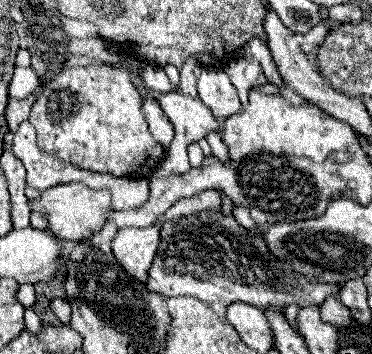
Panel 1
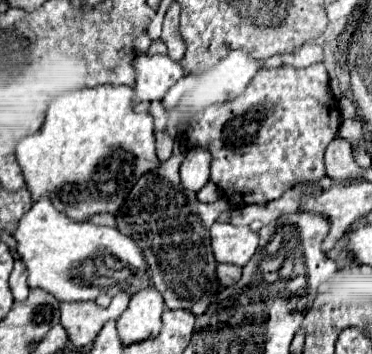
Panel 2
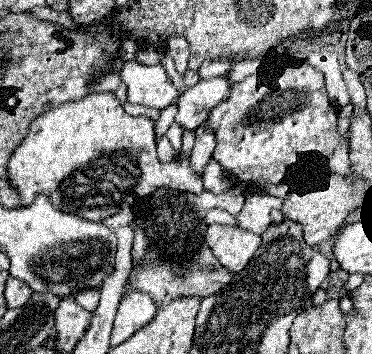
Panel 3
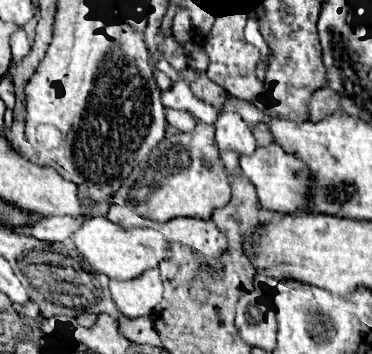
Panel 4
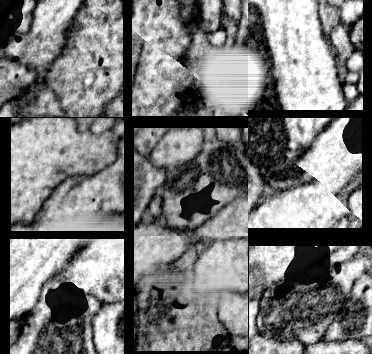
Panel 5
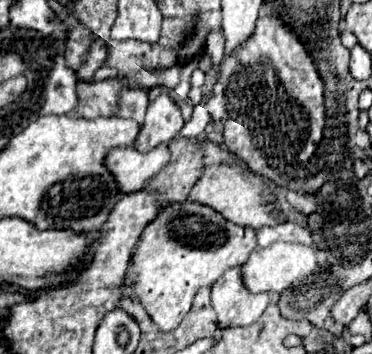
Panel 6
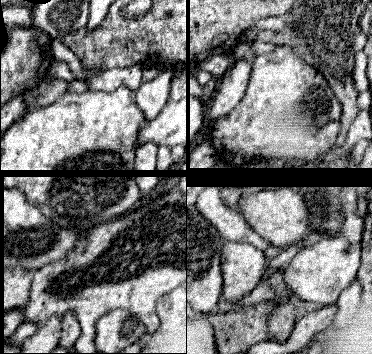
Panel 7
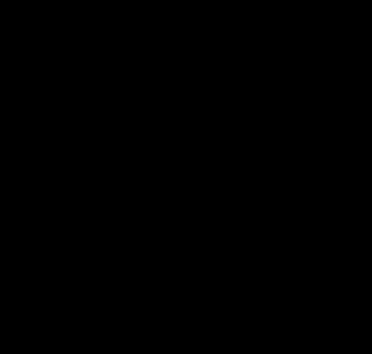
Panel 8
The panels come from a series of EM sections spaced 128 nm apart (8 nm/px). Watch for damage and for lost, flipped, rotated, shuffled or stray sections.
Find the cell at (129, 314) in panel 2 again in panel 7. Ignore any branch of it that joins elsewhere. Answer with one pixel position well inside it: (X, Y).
(114, 333)

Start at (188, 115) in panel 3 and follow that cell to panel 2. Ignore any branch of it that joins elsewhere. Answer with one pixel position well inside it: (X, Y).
(227, 81)

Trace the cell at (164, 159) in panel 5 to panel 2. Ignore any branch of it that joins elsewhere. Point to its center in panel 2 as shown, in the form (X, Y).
(155, 74)

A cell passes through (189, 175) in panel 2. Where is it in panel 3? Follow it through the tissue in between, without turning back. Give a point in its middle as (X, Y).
(206, 142)

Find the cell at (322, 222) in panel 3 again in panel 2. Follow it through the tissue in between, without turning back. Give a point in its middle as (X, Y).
(345, 202)

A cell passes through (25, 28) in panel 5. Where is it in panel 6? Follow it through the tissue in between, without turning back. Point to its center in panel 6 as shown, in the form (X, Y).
(31, 11)

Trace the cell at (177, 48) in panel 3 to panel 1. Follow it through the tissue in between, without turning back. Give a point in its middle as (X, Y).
(190, 70)

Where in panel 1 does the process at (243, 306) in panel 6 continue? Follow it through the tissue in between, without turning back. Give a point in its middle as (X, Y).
(134, 248)

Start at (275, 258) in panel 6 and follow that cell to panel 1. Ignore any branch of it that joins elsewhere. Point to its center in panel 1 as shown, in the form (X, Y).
(29, 256)

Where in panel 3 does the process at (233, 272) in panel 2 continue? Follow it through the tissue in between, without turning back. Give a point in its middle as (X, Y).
(201, 277)

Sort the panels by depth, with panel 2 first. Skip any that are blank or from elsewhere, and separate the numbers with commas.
2, 3, 1, 7, 6, 4, 5

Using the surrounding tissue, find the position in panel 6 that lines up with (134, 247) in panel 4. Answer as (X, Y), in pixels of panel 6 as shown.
(237, 262)

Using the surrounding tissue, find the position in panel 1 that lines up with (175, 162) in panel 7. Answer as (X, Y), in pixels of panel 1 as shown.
(197, 169)

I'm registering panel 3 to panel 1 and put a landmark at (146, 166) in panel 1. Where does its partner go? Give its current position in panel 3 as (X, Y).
(225, 166)

